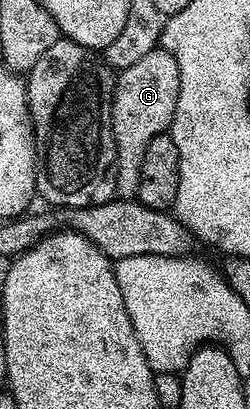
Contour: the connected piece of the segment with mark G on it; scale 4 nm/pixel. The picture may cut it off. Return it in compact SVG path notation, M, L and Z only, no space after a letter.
M158 49L147 53L135 65L124 68L117 75L117 88L113 90L113 140L117 146L115 164L115 191L120 198L136 200L143 153L151 137L166 134L173 126L175 105L179 101L179 65L169 51Z

